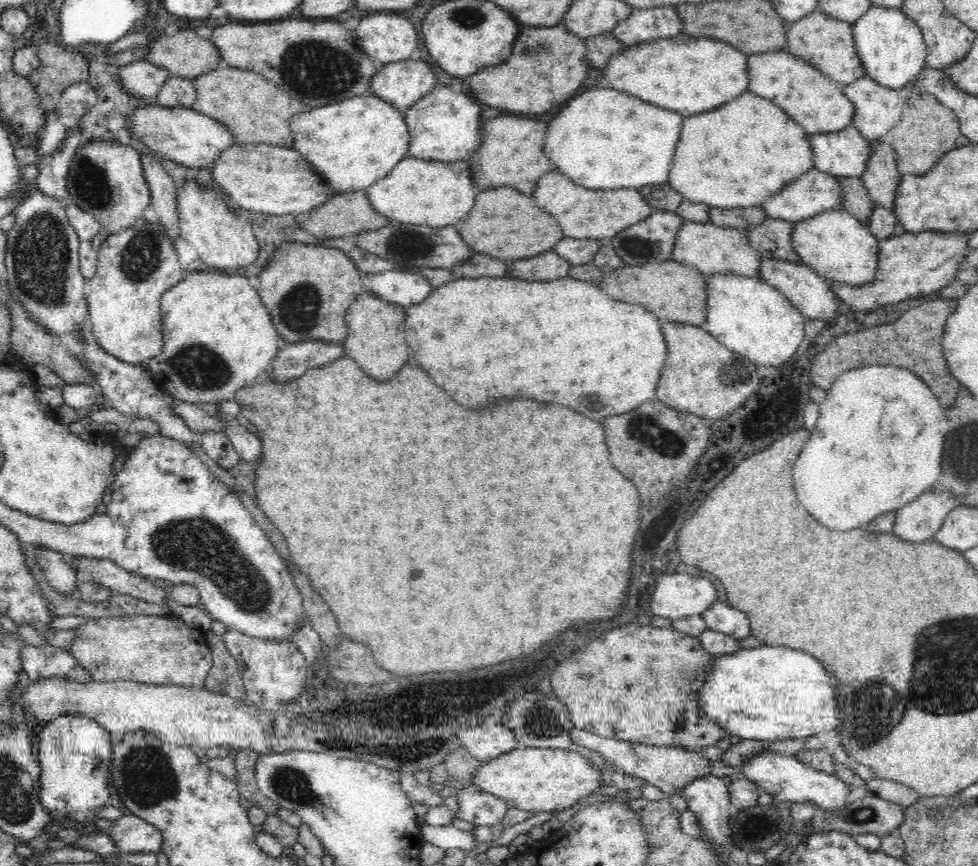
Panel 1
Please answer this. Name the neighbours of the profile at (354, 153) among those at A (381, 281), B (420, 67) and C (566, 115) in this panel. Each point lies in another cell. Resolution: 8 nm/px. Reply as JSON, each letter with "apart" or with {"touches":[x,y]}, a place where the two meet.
{"A":"apart","B":{"touches":[387,103]},"C":"apart"}

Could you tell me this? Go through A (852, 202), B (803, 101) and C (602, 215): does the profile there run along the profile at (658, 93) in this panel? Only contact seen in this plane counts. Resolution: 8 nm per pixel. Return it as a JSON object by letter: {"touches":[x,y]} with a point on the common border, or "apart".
{"A":"apart","B":{"touches":[746,72]},"C":"apart"}

